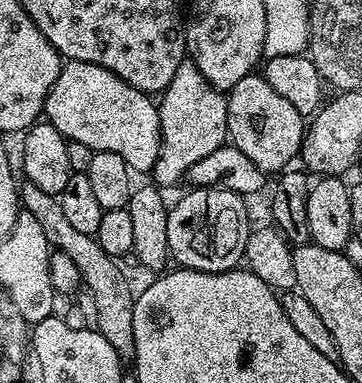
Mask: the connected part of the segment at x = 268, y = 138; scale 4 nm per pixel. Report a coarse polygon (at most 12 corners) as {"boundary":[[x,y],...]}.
{"boundary":[[263,75],[227,90],[227,140],[265,175],[301,156],[306,118]]}

